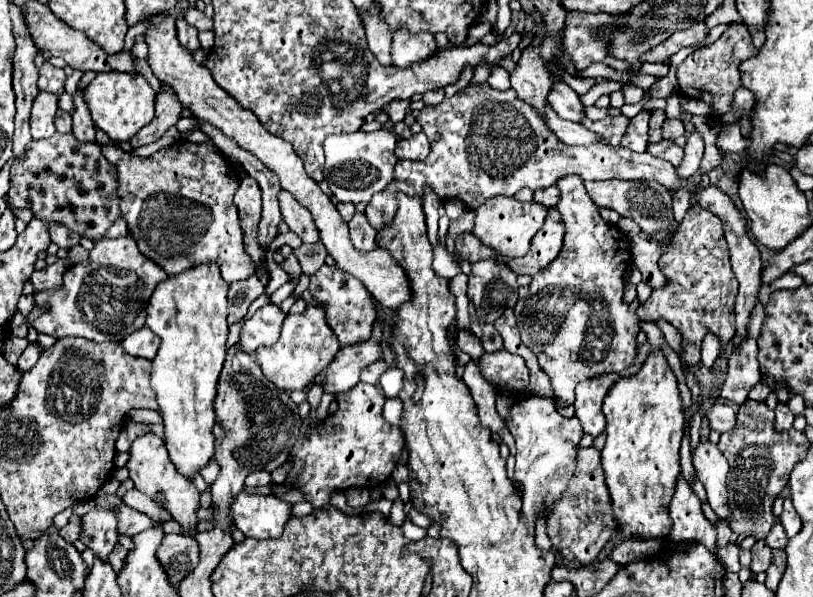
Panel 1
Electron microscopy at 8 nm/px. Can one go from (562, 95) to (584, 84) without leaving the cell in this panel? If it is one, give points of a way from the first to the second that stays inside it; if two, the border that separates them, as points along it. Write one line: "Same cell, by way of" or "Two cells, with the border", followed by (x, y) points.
Two cells, with the border (561, 79), (564, 80), (564, 82), (566, 82), (566, 84), (568, 84), (568, 86), (572, 88), (572, 90), (575, 90), (580, 95), (580, 97)

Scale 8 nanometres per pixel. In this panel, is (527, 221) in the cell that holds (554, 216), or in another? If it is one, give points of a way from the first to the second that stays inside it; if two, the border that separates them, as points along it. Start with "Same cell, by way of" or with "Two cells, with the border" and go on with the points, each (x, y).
Two cells, with the border (506, 262), (523, 257), (529, 253), (533, 236), (543, 227), (550, 209)

